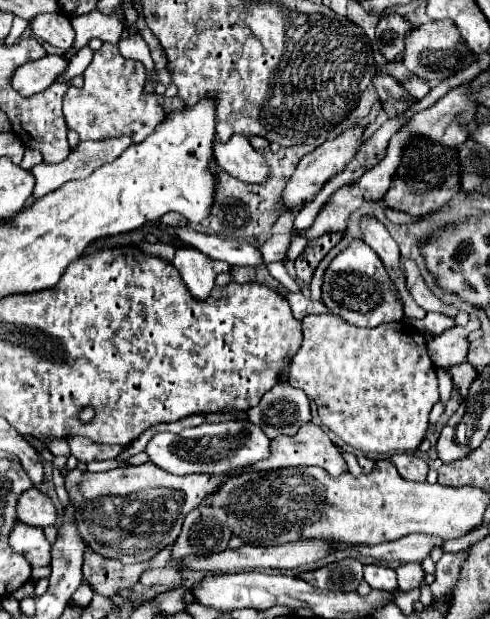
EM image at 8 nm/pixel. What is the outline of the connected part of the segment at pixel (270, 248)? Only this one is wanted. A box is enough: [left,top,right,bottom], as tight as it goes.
[259,234,291,264]

